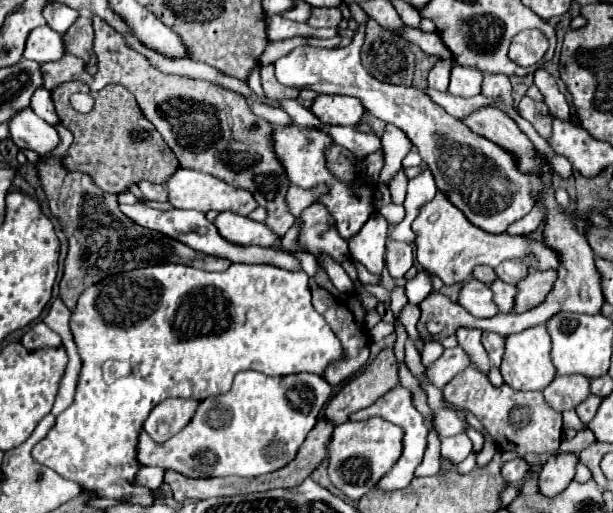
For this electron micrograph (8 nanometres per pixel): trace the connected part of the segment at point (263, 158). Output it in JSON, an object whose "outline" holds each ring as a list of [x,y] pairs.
{"outline":[[[94,16],[94,52],[96,52],[96,58],[98,58],[98,72],[94,76],[86,74],[84,72],[84,62],[80,58],[74,58],[72,54],[64,54],[62,60],[42,64],[40,72],[44,76],[44,88],[52,90],[58,84],[70,82],[70,80],[82,80],[90,86],[90,90],[102,90],[106,84],[122,84],[124,88],[128,88],[136,96],[140,110],[156,126],[156,130],[162,134],[164,142],[168,144],[168,148],[178,158],[180,168],[200,170],[200,172],[212,174],[212,176],[216,176],[216,178],[220,178],[220,180],[224,180],[224,182],[228,182],[236,188],[248,188],[248,192],[252,192],[252,196],[258,200],[258,204],[266,206],[266,210],[268,210],[268,218],[264,220],[264,224],[268,224],[268,228],[272,228],[272,232],[276,232],[276,236],[284,238],[284,234],[296,222],[296,218],[288,212],[288,208],[284,204],[284,194],[288,190],[288,178],[286,178],[280,162],[272,154],[270,136],[268,136],[272,132],[270,122],[254,116],[250,112],[250,108],[246,106],[244,98],[238,92],[224,90],[224,88],[220,88],[212,82],[188,80],[184,76],[170,76],[170,74],[158,72],[156,68],[152,68],[148,64],[146,58],[142,58],[140,54],[136,54],[134,50],[130,50],[124,44],[122,34],[118,34],[112,26],[108,26],[98,16]]]}

